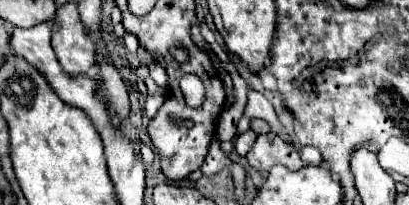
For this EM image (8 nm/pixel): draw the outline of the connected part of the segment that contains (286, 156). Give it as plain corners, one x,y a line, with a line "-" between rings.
259,135
251,151
247,153
247,161
251,167
255,167
259,173
267,173
271,165
281,163
289,169
301,169
301,157
293,145
287,145
277,135

